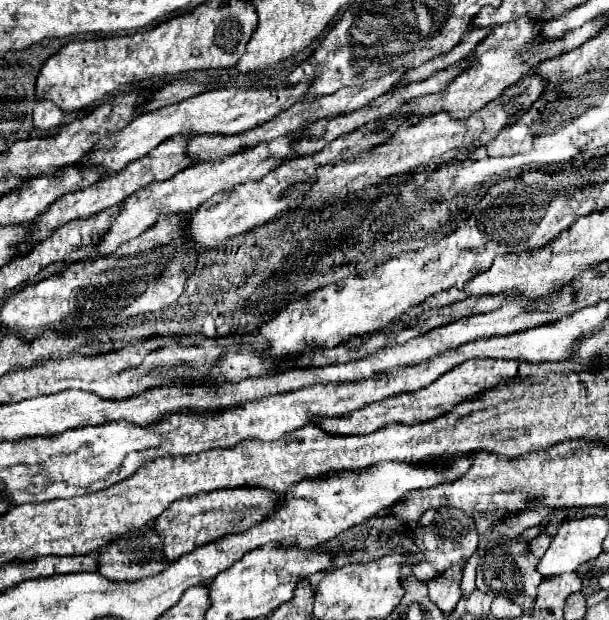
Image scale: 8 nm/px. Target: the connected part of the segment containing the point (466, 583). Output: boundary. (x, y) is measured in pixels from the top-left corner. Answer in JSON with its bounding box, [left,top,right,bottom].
[463,551,481,597]

